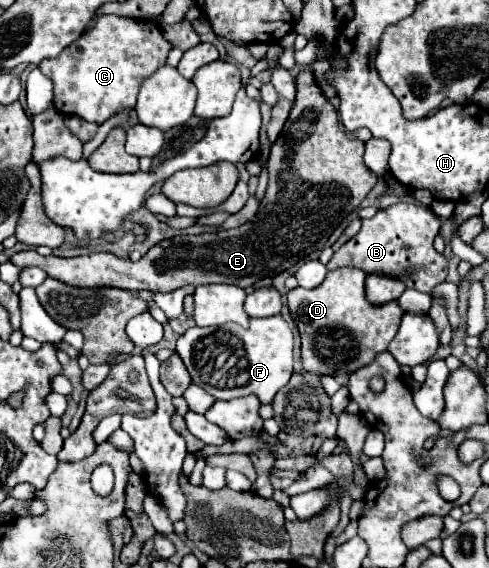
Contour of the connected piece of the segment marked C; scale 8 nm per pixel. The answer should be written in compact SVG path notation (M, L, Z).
M100 16L94 28L82 34L56 58L44 60L38 68L54 82L54 106L62 114L76 114L88 122L104 124L114 114L136 106L136 94L144 78L166 64L172 46L166 42L154 20L124 16Z

